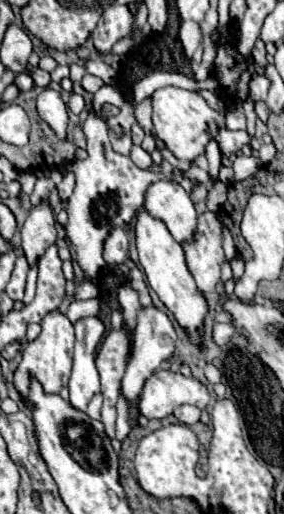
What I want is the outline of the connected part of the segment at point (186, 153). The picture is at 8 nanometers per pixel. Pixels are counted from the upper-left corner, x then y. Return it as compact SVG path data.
M163 87L151 95L151 105L153 105L153 131L177 159L195 161L205 151L205 145L213 137L213 133L217 133L221 153L225 155L237 153L245 145L255 151L261 147L259 139L251 137L247 131L229 131L225 127L225 119L215 109L211 109L199 93L185 91L179 87Z

